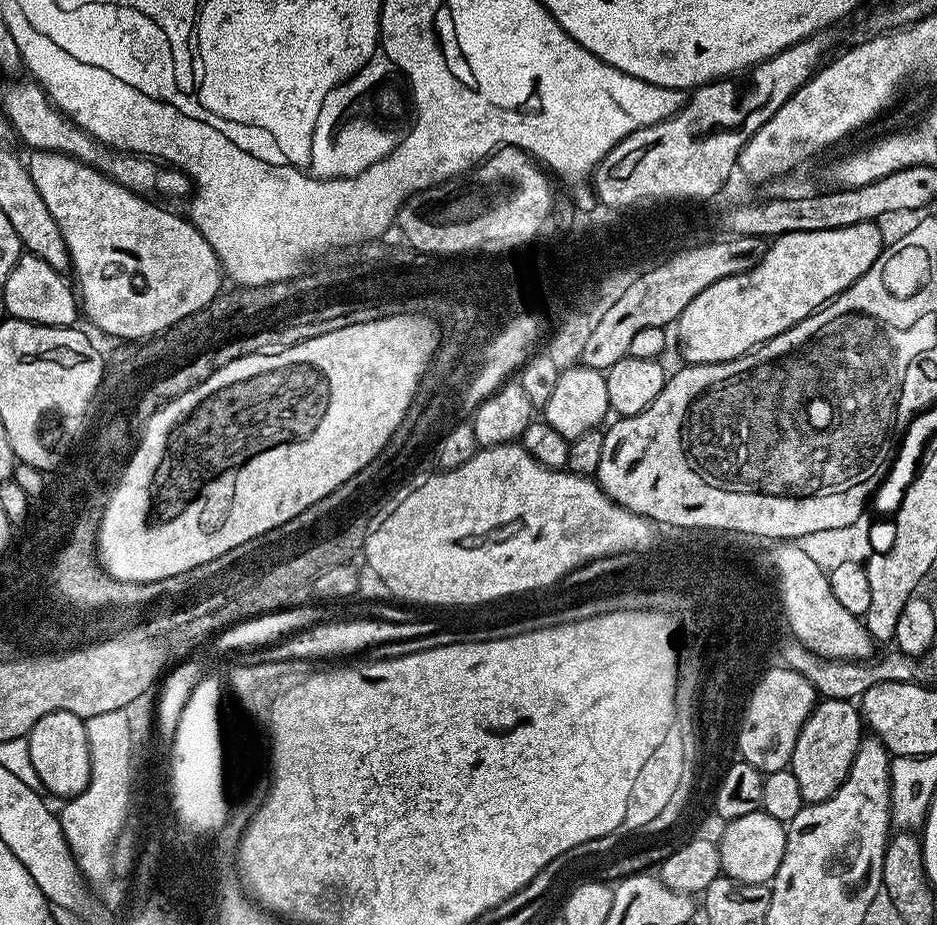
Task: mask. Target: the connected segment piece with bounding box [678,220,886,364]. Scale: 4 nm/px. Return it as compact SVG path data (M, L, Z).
M863 220L856 226L791 232L775 237L749 272L734 274L714 282L714 286L706 286L706 290L682 310L678 329L685 361L713 364L736 360L770 338L790 330L790 326L802 322L817 308L823 308L874 266L886 247L880 226Z

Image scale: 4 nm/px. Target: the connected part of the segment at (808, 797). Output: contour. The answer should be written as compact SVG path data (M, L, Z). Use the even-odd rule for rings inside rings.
M821 699L806 718L794 746L790 771L798 778L805 804L821 804L848 777L862 739L862 713L853 701Z

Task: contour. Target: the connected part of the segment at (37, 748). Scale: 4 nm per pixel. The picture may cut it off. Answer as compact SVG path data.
M58 710L38 718L26 737L26 743L28 760L40 779L39 787L45 793L53 792L61 798L69 798L76 796L87 786L90 778L90 749L87 746L87 726L78 714Z

